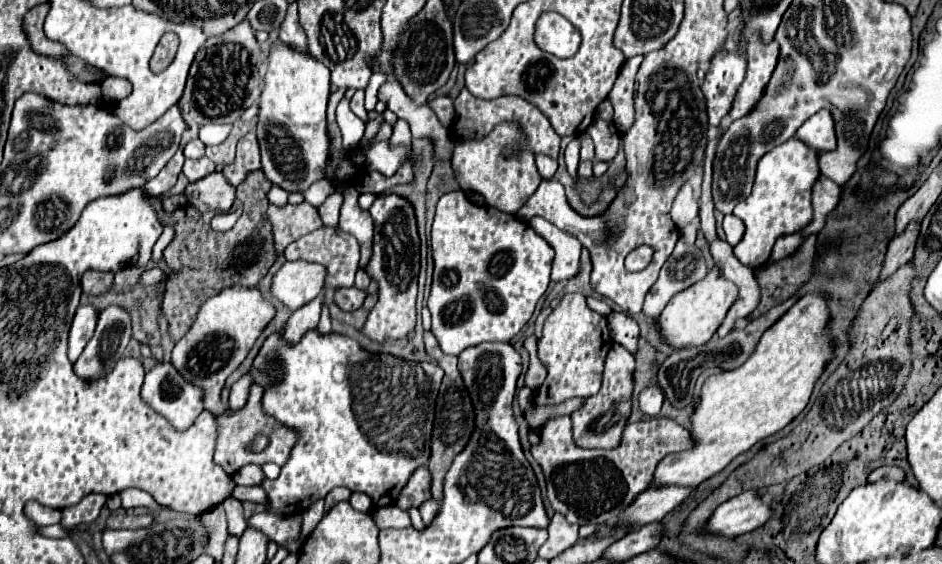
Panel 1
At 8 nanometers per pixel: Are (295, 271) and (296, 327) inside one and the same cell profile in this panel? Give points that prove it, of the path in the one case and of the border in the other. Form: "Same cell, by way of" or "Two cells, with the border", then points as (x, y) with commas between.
Two cells, with the border (292, 311), (311, 303), (317, 296), (320, 296), (320, 293), (325, 288)

